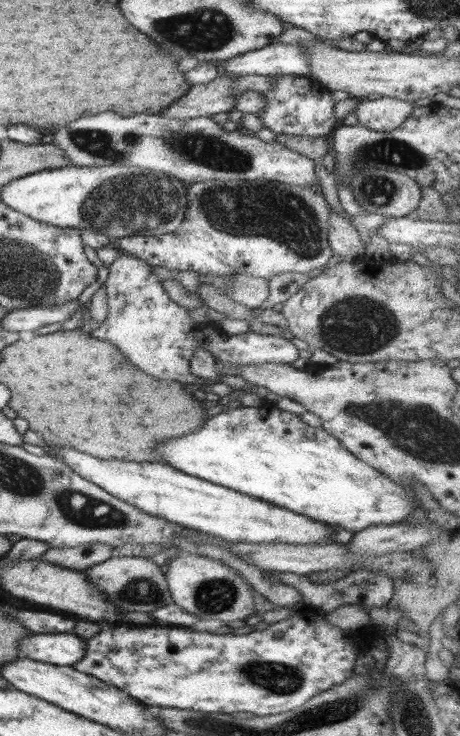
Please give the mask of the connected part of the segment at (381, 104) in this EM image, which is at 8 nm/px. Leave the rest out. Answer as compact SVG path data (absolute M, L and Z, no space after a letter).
M381 97L360 100L354 112L361 125L376 132L386 132L402 126L414 109L413 101Z

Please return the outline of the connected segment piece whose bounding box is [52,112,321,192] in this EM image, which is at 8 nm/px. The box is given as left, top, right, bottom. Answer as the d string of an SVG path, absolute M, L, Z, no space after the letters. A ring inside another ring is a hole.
M114 112L86 116L54 132L54 140L74 166L124 165L160 171L189 185L204 181L252 181L266 179L289 186L312 187L321 192L311 158L290 150L275 140L264 142L255 133L226 131L212 117L166 118L136 114L124 118Z

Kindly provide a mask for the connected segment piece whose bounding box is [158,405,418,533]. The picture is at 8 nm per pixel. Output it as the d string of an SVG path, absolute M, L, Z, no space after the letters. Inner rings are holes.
M243 405L236 410L226 408L216 416L211 416L202 430L174 438L170 442L162 442L158 450L170 466L184 474L198 476L242 494L250 494L318 522L342 526L353 533L378 524L390 526L403 523L414 512L418 499L414 492L404 489L382 474L382 471L356 458L322 427L312 427L304 423L300 416L283 412L277 407L248 408Z

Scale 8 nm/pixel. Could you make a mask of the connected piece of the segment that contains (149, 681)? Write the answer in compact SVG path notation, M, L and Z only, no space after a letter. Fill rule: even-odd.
M312 606L304 607L300 613L290 616L288 619L260 626L256 631L242 635L232 633L214 634L207 631L192 632L192 630L184 630L184 627L154 628L154 626L150 626L150 628L134 628L134 626L116 626L116 628L104 630L104 632L96 634L94 638L90 638L90 640L86 642L86 654L84 654L80 662L76 662L76 664L71 667L80 672L84 672L84 674L96 677L102 682L118 687L120 690L128 693L130 697L151 707L180 708L182 710L186 710L186 708L188 708L188 710L196 710L196 708L198 708L198 712L202 713L210 713L214 710L216 713L220 712L224 714L232 714L232 712L238 710L238 712L250 712L250 714L254 714L254 716L268 716L294 710L294 708L298 708L305 702L308 702L314 695L320 694L322 691L326 691L330 689L330 687L334 687L334 685L340 684L354 675L354 665L362 655L367 653L370 642L372 642L373 638L379 636L380 630L381 628L374 624L363 626L355 631L334 626L326 621L326 615L320 615L317 611L317 607Z

